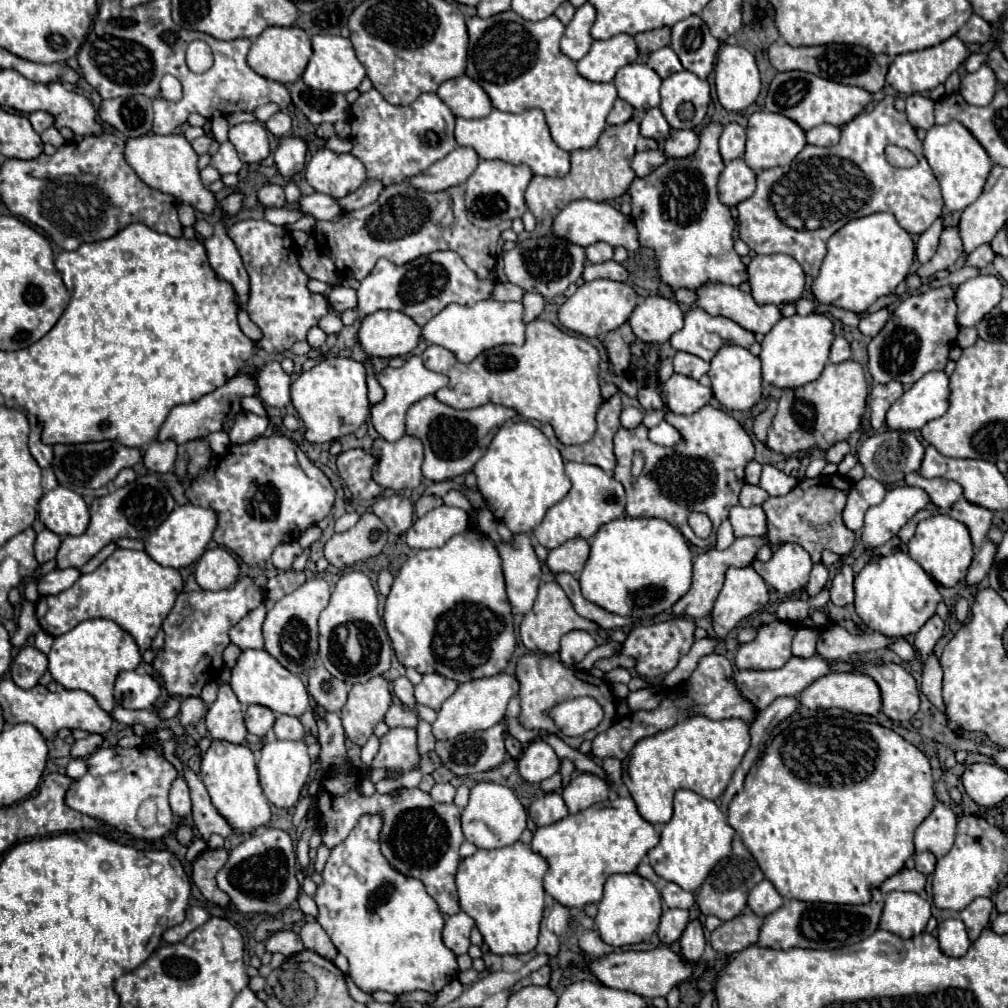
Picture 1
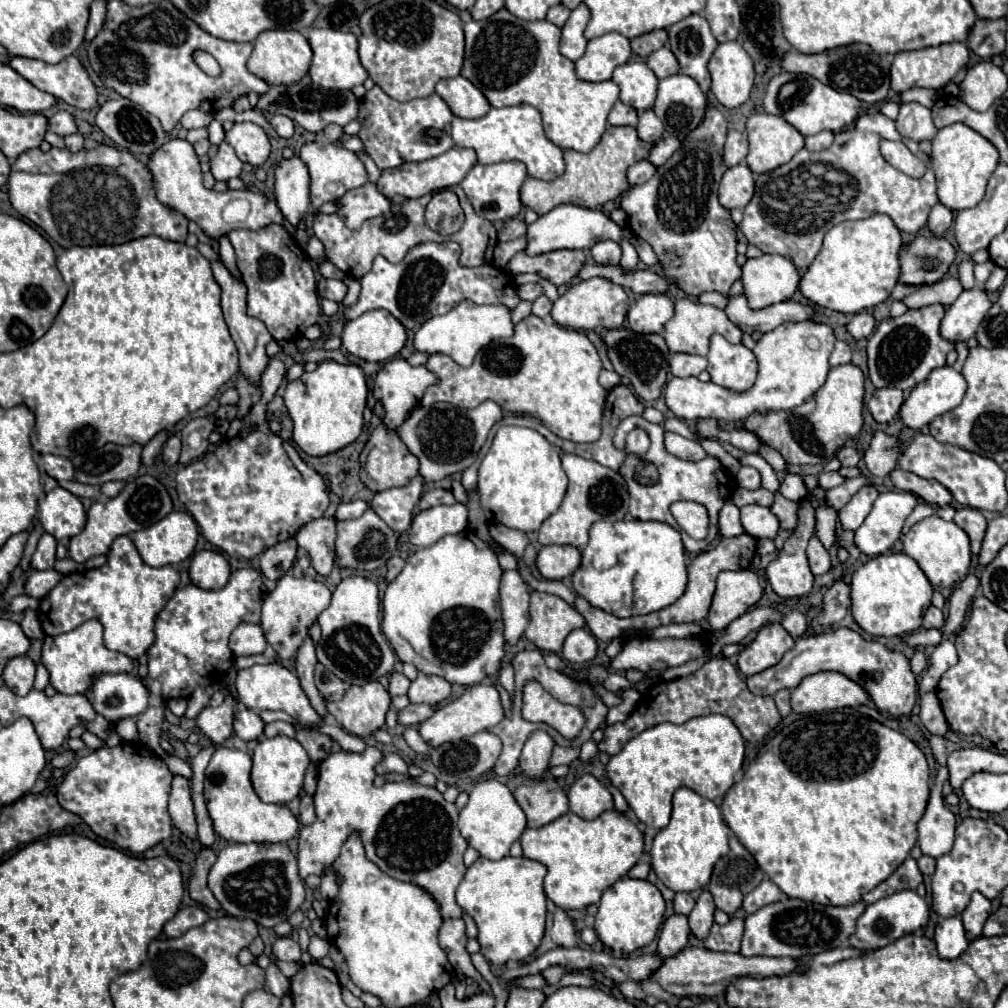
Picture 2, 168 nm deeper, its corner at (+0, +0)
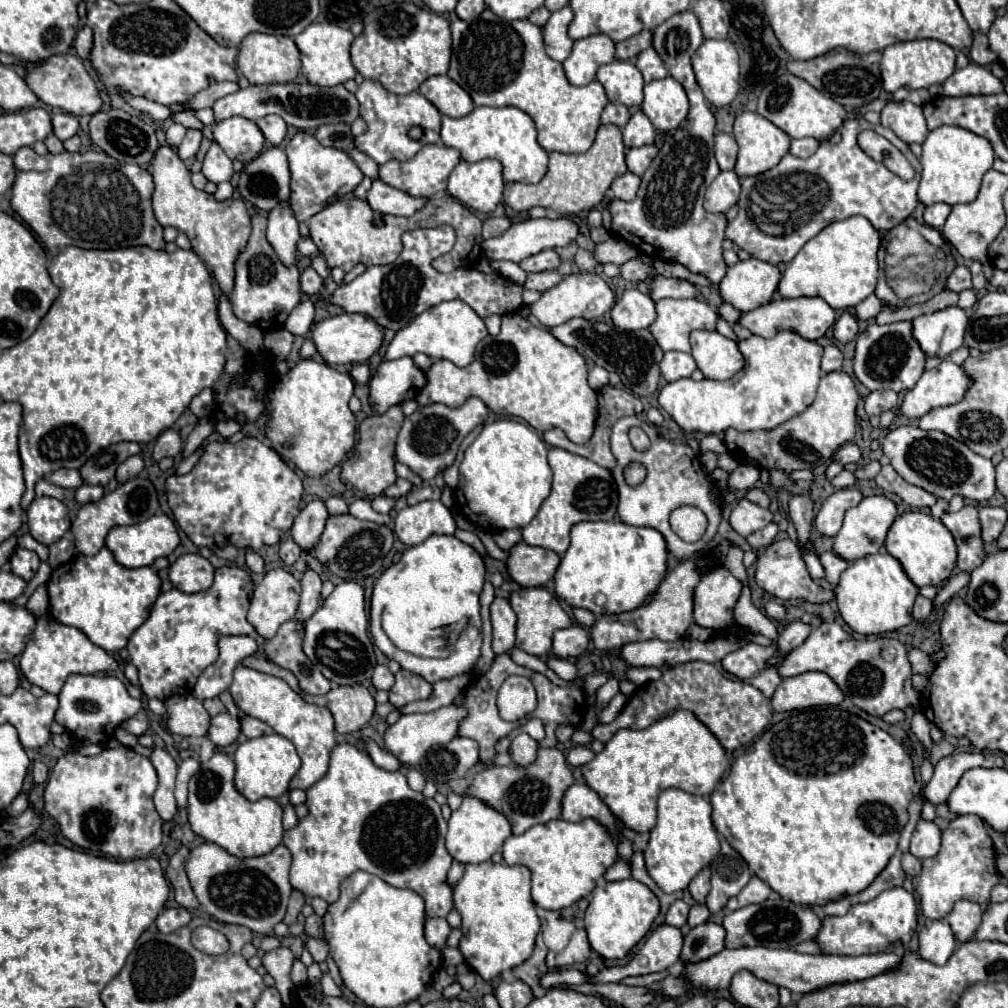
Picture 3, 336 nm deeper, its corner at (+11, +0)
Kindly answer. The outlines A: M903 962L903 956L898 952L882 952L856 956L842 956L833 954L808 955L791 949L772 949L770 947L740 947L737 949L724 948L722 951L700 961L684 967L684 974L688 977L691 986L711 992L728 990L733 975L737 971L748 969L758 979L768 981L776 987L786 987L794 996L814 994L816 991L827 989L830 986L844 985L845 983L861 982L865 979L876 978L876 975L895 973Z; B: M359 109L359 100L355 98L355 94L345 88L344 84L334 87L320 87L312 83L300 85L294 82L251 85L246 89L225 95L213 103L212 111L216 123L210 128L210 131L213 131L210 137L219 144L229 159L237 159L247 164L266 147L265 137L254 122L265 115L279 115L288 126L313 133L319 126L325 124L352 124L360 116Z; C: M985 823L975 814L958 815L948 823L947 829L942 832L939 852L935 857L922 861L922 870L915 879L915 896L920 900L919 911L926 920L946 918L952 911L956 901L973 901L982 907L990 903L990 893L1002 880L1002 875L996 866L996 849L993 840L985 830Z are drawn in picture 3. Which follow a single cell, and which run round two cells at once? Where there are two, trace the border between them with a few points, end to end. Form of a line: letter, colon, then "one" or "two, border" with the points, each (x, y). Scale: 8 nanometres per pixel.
A: one
B: two, border (253, 121), (235, 114), (216, 122)
C: one

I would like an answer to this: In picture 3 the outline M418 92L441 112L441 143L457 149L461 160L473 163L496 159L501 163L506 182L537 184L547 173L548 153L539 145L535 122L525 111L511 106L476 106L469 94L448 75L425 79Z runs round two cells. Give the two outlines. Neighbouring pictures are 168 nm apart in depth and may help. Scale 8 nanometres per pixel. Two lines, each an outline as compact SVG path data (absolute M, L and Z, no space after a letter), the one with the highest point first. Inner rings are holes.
M436 75L425 79L418 92L446 117L465 117L476 106L469 94L448 75Z
M475 106L465 117L442 116L440 140L447 147L457 149L461 160L469 163L483 159L496 159L501 163L506 182L537 184L548 168L548 153L537 141L533 119L517 107Z

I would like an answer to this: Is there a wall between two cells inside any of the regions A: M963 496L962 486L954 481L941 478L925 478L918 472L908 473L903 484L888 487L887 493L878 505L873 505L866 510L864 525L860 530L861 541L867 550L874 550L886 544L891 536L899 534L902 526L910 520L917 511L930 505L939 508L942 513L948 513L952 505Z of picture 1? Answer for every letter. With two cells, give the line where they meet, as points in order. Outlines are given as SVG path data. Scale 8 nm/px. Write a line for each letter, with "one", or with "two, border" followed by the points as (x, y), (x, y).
A: two, border (903, 483), (921, 488), (928, 496), (930, 504)

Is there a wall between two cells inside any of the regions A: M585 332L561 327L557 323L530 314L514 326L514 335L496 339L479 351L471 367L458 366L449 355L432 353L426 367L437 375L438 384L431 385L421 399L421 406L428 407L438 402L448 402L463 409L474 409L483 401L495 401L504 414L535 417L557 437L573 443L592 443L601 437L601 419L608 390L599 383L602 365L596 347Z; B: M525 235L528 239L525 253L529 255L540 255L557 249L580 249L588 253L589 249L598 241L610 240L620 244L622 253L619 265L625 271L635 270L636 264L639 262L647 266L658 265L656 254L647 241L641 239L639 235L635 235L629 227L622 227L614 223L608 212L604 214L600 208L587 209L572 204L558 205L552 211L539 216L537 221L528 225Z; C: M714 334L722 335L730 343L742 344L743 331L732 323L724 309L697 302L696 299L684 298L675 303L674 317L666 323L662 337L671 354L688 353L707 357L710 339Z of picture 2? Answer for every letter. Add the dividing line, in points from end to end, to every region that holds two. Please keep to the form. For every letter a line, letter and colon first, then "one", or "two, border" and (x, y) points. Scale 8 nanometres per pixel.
A: one
B: two, border (621, 244), (626, 239), (634, 248), (639, 261)
C: one

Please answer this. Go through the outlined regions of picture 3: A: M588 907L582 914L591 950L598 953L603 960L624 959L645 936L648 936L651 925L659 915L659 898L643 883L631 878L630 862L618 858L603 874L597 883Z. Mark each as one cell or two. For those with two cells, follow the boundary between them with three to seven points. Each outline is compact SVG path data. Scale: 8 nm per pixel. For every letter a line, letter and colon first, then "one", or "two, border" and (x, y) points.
A: two, border (630, 878), (611, 881), (603, 880)

